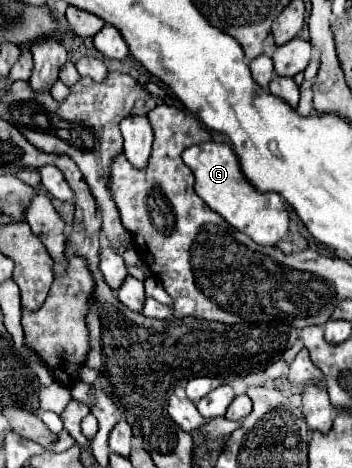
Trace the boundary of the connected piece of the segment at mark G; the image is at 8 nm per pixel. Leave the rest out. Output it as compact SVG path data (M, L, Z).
M208 141L208 143L192 145L184 151L182 159L196 177L196 185L194 185L196 193L206 201L206 205L212 211L222 215L232 227L248 235L258 245L274 247L280 239L288 235L290 217L282 197L278 193L260 193L254 185L250 185L250 181L244 177L240 169L238 155L228 143Z

